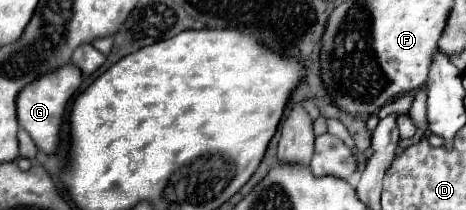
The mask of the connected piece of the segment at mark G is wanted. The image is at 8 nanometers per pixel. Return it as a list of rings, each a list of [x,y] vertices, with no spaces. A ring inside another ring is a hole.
[[[72,63],[58,67],[50,73],[40,75],[38,79],[34,79],[30,85],[26,85],[18,97],[16,97],[16,117],[18,117],[18,125],[22,129],[28,131],[28,135],[32,137],[32,141],[36,143],[38,149],[42,149],[44,153],[54,153],[58,147],[58,127],[62,123],[62,115],[66,109],[66,103],[70,101],[70,97],[78,91],[82,83],[82,73],[80,69],[76,69]]]

